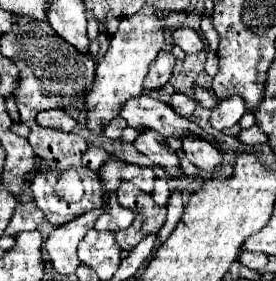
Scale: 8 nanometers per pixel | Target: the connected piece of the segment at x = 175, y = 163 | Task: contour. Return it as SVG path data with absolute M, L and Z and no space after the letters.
M140 133L138 139L134 141L134 147L144 153L152 163L160 165L166 169L168 177L182 177L182 173L178 171L180 167L180 159L176 155L174 149L170 149L166 145L166 137L162 137L160 133Z

